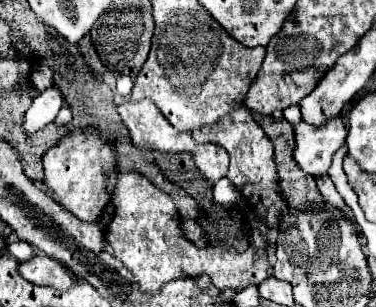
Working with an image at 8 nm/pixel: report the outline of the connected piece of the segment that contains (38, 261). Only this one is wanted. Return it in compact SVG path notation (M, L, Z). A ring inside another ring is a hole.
M43 254L33 256L27 262L19 262L17 270L25 280L37 286L53 286L53 288L65 290L67 286L73 284L73 278L67 274L67 268L61 262Z

